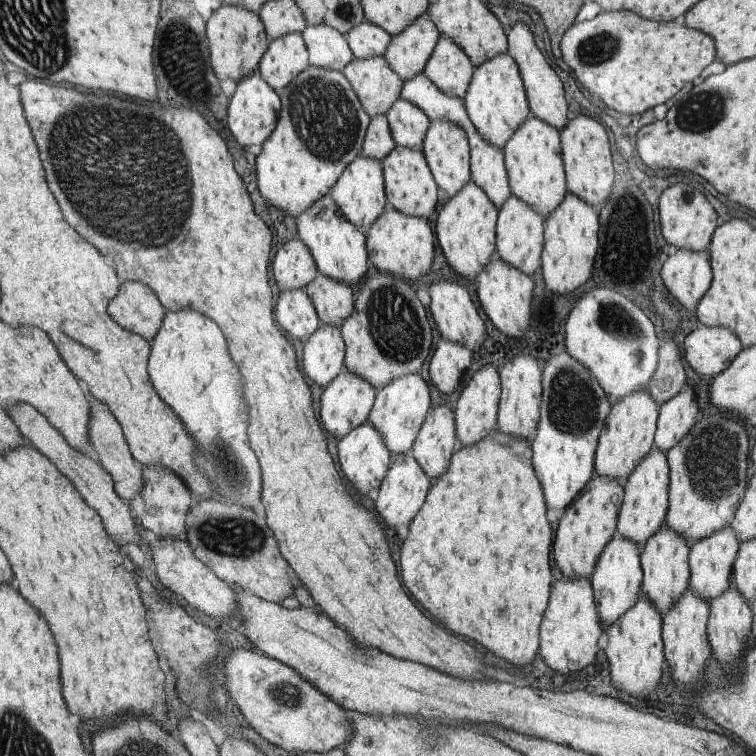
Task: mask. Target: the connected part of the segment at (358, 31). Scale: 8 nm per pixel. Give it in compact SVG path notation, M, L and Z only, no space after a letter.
M364 20L346 34L347 42L356 59L382 57L391 44L391 34L378 25Z

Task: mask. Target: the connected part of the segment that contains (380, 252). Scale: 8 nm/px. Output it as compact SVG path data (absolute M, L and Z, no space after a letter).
M388 203L378 221L368 231L368 254L379 272L407 278L416 284L432 268L434 260L434 234L430 226L418 217L409 217Z

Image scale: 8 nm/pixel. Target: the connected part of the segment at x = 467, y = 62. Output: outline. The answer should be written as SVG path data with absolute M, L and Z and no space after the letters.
M443 36L439 37L439 44L435 46L435 52L423 70L423 74L440 90L462 102L467 96L474 72L475 67L468 54L452 39Z

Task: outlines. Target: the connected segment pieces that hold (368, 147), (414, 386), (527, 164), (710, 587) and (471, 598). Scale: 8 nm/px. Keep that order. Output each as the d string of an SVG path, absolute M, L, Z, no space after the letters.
M387 115L372 117L368 126L367 138L364 141L363 156L383 161L396 147L394 136L391 134Z
M412 374L397 378L380 389L369 423L382 434L392 457L408 453L414 446L432 404L428 390L430 390L428 384L420 376L412 376Z
M530 112L527 120L503 148L507 174L510 176L511 194L522 199L544 218L559 209L560 203L566 198L565 166L562 166L563 156L560 156L561 138L562 136L558 136L558 130Z
M731 525L716 531L713 535L695 542L689 552L689 588L708 604L733 586L733 566L737 557L739 542Z
M498 430L492 431L482 441L467 447L462 446L459 451L456 451L455 456L451 458L447 473L433 483L423 508L415 516L414 522L409 524L408 538L400 550L400 574L404 574L404 586L408 586L408 590L412 590L412 596L424 606L424 610L428 610L438 622L444 622L444 626L448 626L448 630L456 630L456 634L482 644L486 650L490 650L498 658L508 660L514 666L532 664L539 652L538 648L542 644L542 640L538 638L540 629L538 626L542 626L540 620L543 620L542 614L547 610L550 586L552 586L552 568L550 568L552 532L550 532L550 524L546 518L547 504L543 494L543 485L534 469L531 445L523 439L512 438Z

